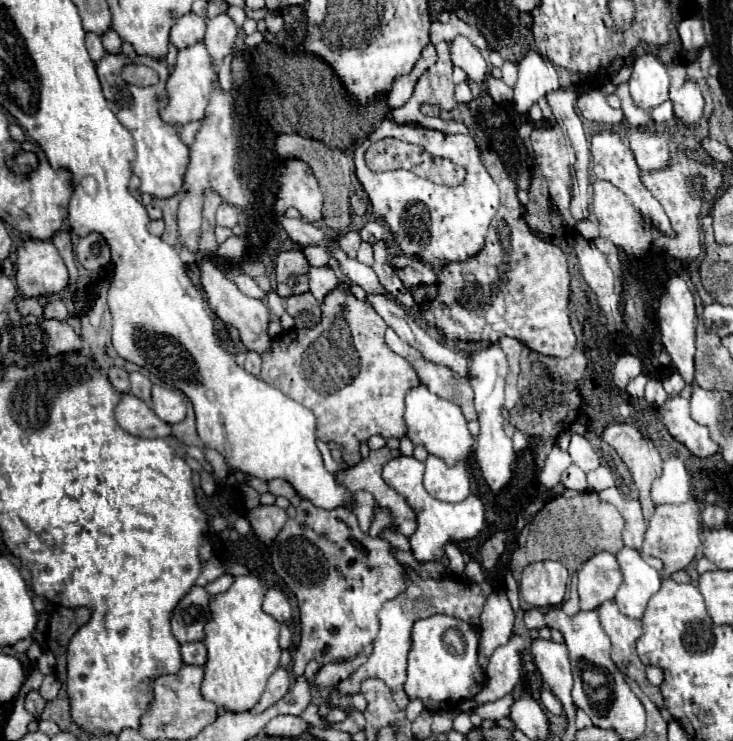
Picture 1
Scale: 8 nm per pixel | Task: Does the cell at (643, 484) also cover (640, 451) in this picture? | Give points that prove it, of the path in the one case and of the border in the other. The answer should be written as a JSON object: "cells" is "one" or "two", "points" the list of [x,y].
{"cells":"one","points":[[645,468]]}

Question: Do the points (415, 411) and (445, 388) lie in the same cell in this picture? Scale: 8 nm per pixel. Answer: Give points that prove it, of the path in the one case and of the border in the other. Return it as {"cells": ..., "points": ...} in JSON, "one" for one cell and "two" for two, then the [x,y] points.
{"cells":"two","points":[[421,385],[426,386],[436,396],[444,400],[451,400],[454,404],[457,404],[462,409],[467,421]]}

